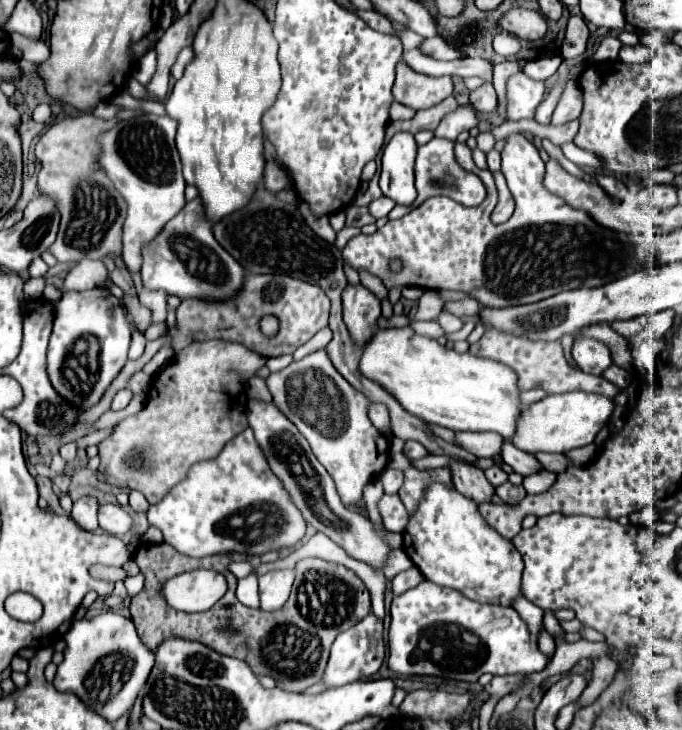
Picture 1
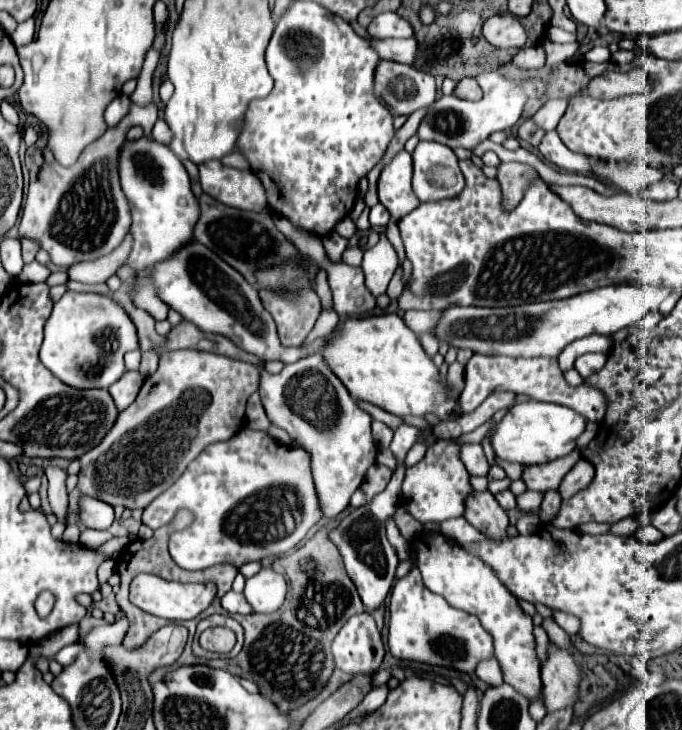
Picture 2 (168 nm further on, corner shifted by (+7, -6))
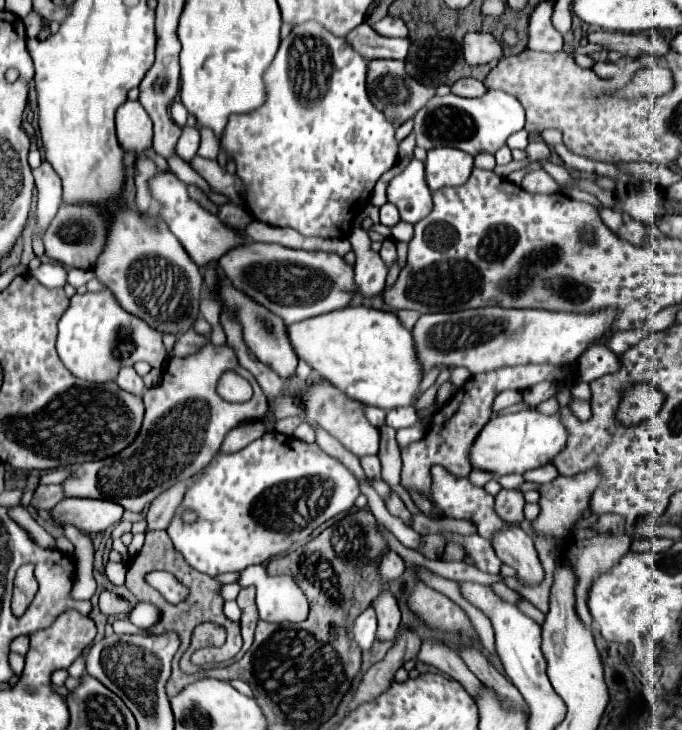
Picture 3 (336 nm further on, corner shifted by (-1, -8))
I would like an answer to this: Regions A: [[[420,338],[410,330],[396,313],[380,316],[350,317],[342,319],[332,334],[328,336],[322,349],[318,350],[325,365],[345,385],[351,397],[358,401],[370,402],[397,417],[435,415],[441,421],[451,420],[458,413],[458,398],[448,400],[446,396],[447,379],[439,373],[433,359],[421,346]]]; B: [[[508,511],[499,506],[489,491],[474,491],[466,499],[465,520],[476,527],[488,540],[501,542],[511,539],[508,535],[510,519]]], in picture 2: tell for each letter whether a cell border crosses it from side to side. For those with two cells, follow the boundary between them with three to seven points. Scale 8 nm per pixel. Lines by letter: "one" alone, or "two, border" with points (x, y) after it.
A: one
B: one

